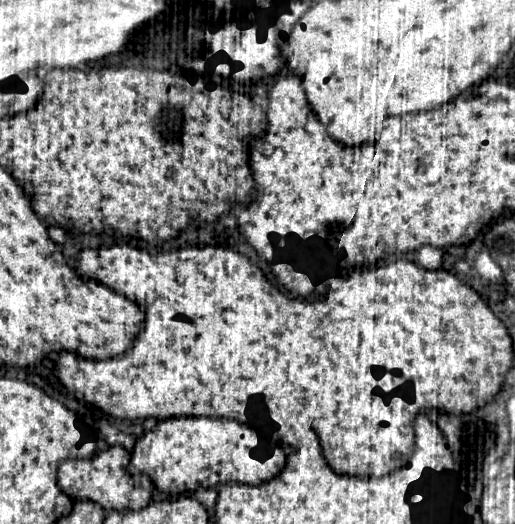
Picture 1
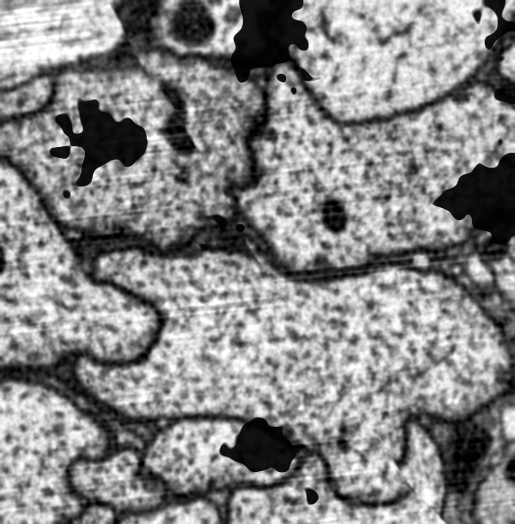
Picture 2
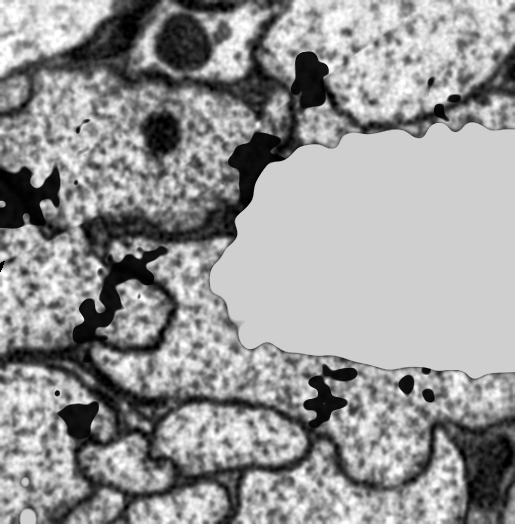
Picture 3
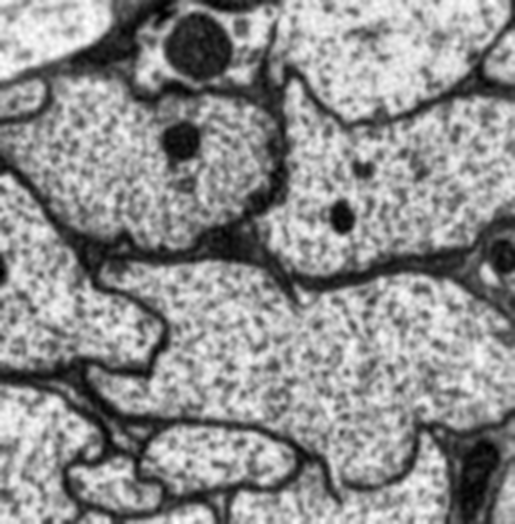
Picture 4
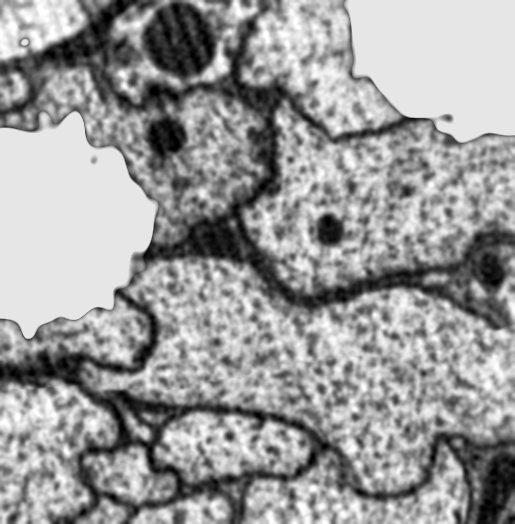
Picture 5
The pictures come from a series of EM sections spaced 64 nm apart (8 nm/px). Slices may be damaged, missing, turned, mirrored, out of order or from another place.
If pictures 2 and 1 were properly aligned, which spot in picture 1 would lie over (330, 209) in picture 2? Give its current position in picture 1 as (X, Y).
(335, 232)

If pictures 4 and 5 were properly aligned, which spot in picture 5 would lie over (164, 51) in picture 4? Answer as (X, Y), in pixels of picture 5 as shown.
(147, 43)

